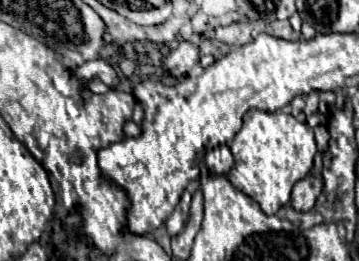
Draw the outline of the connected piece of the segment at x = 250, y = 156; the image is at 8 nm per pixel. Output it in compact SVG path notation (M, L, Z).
M250 109L244 115L242 129L230 143L230 151L234 155L234 167L226 175L228 181L238 191L252 197L266 215L274 215L290 201L292 185L310 173L318 149L308 123L300 123L282 111L268 113Z

